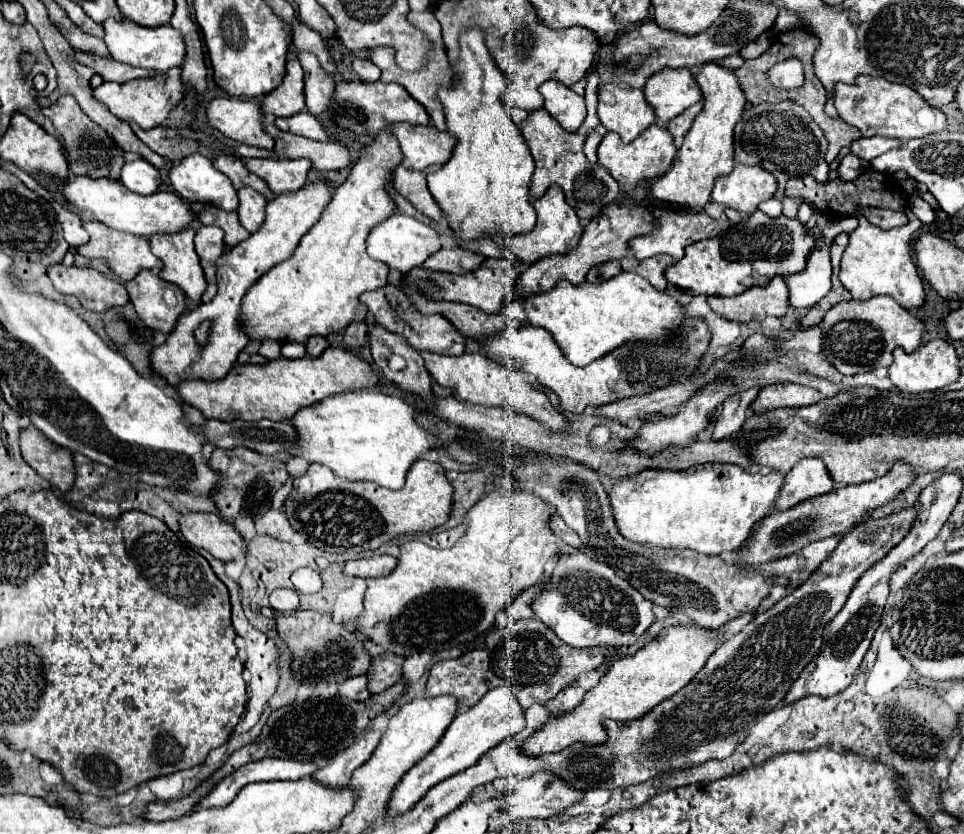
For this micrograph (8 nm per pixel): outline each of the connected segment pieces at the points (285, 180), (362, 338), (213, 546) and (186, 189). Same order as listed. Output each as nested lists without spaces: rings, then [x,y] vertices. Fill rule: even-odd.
[[[246,159],[246,167],[264,179],[274,195],[298,191],[308,177],[308,159]]]
[[[360,321],[360,323],[350,323],[350,325],[346,327],[344,345],[346,345],[348,349],[352,349],[352,351],[360,349],[360,347],[366,343],[366,339],[368,339],[368,327],[366,327],[364,321]]]
[[[188,513],[180,517],[180,531],[194,547],[202,547],[220,561],[234,561],[244,553],[244,539],[230,521],[214,513]]]
[[[190,155],[170,169],[170,183],[176,193],[192,203],[212,203],[224,211],[238,209],[238,193],[230,179],[220,173],[204,155]]]

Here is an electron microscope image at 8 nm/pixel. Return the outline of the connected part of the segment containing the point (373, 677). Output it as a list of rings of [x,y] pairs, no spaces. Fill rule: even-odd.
[[[388,651],[376,657],[370,665],[370,671],[366,673],[370,693],[380,693],[396,685],[402,679],[402,663],[404,663],[402,657],[388,653]]]

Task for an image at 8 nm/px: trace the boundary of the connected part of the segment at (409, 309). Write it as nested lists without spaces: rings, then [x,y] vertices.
[[[386,285],[382,289],[368,291],[360,297],[360,301],[368,307],[376,323],[380,323],[392,333],[402,333],[416,351],[430,351],[440,355],[462,355],[466,351],[464,335],[448,319],[444,319],[442,315],[422,315],[420,311],[416,311],[416,307],[412,307],[404,291],[396,285]]]

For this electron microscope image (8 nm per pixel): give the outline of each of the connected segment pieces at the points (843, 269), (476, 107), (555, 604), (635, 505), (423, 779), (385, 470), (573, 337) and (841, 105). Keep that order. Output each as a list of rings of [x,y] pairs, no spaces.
[[[904,207],[903,211],[908,217],[908,223],[904,227],[896,227],[890,231],[874,227],[870,221],[866,221],[860,211],[854,211],[852,217],[860,221],[858,229],[850,235],[850,243],[842,255],[840,263],[840,281],[842,285],[852,293],[852,299],[866,301],[876,295],[890,295],[894,297],[904,309],[918,309],[924,305],[924,289],[922,279],[916,273],[916,265],[912,261],[912,237],[920,229],[920,221],[916,219],[910,207]]]
[[[468,29],[460,35],[460,59],[454,67],[458,73],[458,79],[452,81],[452,87],[440,91],[440,99],[446,111],[446,123],[448,131],[458,139],[454,153],[446,165],[442,165],[438,171],[428,175],[428,187],[434,199],[438,199],[438,207],[446,211],[448,227],[454,231],[454,235],[462,241],[474,241],[482,237],[492,237],[496,233],[498,237],[514,237],[530,233],[536,227],[536,213],[530,205],[530,179],[534,173],[534,159],[526,147],[524,137],[520,135],[518,127],[510,121],[502,93],[506,91],[506,81],[492,57],[488,55],[488,49],[482,39],[480,29]]]
[[[572,553],[572,555],[558,555],[554,569],[548,573],[548,581],[544,589],[536,595],[532,601],[534,615],[548,625],[564,643],[572,647],[620,647],[620,645],[632,645],[636,639],[654,623],[652,603],[644,599],[626,579],[618,577],[614,569],[598,559],[592,559],[584,553]]]
[[[708,463],[690,467],[686,471],[644,469],[632,479],[614,483],[612,489],[608,489],[608,497],[612,503],[616,527],[624,539],[658,549],[692,549],[704,555],[720,555],[724,551],[738,549],[748,539],[752,527],[774,509],[782,483],[784,475],[776,471],[748,473],[738,465]]]
[[[496,687],[488,691],[478,705],[460,711],[446,729],[444,737],[438,741],[438,745],[402,777],[400,785],[392,793],[388,815],[410,811],[428,793],[430,787],[472,767],[488,749],[498,745],[502,739],[520,733],[522,729],[524,729],[524,711],[518,705],[512,691],[508,687]]]
[[[378,391],[334,395],[294,415],[292,425],[298,437],[288,455],[326,465],[338,477],[350,481],[372,481],[380,487],[402,489],[404,477],[418,459],[418,453],[438,447],[438,439],[418,427],[414,415],[414,407],[394,395]]]
[[[620,273],[604,283],[558,283],[558,287],[524,301],[528,321],[546,329],[572,365],[588,365],[630,341],[662,343],[682,333],[686,311],[674,297],[656,291],[636,273]]]
[[[860,75],[854,85],[836,85],[836,111],[842,121],[860,129],[864,137],[882,135],[900,141],[910,141],[916,137],[926,137],[928,133],[942,131],[946,127],[946,117],[940,109],[930,107],[914,89],[902,83],[892,83],[884,77]]]

